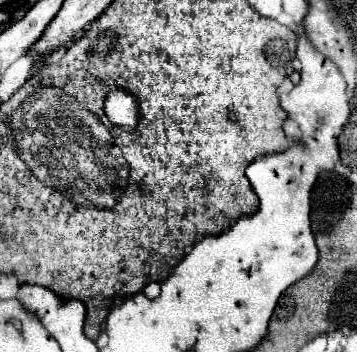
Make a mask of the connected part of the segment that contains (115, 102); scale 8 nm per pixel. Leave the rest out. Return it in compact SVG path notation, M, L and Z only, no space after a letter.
M123 90L111 92L111 96L107 96L107 100L105 100L105 114L117 126L133 128L137 124L135 98Z

